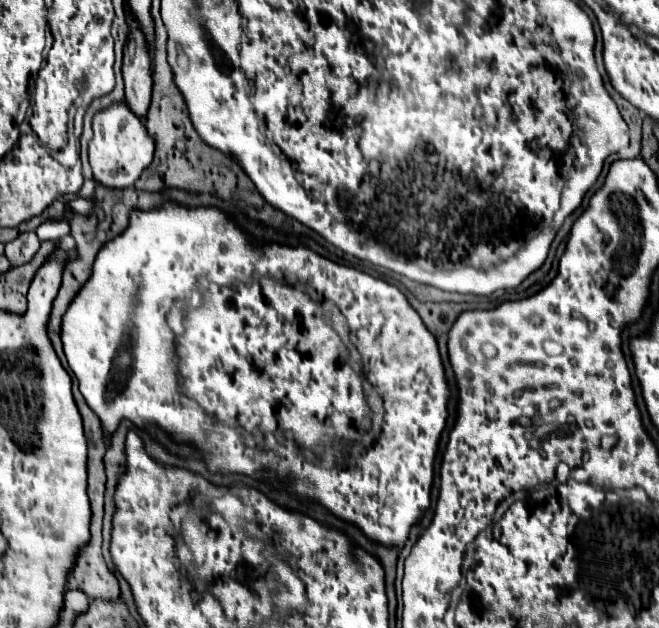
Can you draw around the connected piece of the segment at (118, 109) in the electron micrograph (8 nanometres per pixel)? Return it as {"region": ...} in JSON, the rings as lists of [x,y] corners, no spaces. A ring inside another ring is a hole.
{"region":[[[112,102],[108,108],[96,112],[92,128],[94,138],[90,140],[90,166],[94,170],[94,178],[110,188],[132,186],[140,178],[142,170],[152,162],[156,148],[156,142],[144,126],[144,120],[138,118],[126,102]]]}

